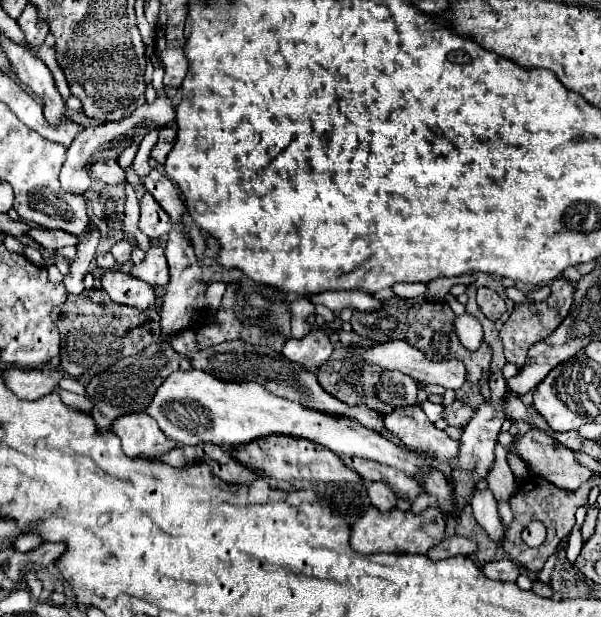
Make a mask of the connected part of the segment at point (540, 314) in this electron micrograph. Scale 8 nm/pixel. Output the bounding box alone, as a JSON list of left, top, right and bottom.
[499,278,573,368]

